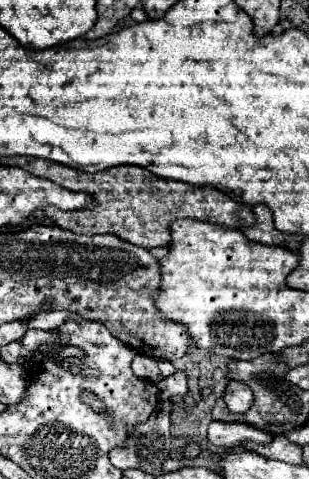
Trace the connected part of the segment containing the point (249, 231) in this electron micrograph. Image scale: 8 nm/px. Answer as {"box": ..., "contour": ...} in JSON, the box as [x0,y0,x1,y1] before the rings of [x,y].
{"box":[242,204,284,246],"contour":[[[258,204],[258,206],[254,206],[254,212],[256,212],[256,224],[242,230],[246,234],[246,238],[254,240],[254,242],[270,244],[270,246],[272,244],[282,246],[284,234],[274,228],[274,216],[270,214],[270,208],[264,204]]]}

